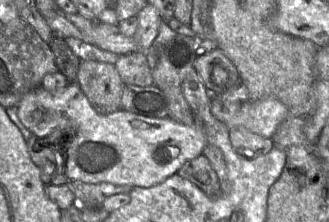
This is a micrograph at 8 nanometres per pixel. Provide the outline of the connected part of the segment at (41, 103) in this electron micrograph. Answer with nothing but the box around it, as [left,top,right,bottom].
[17,83,208,187]

